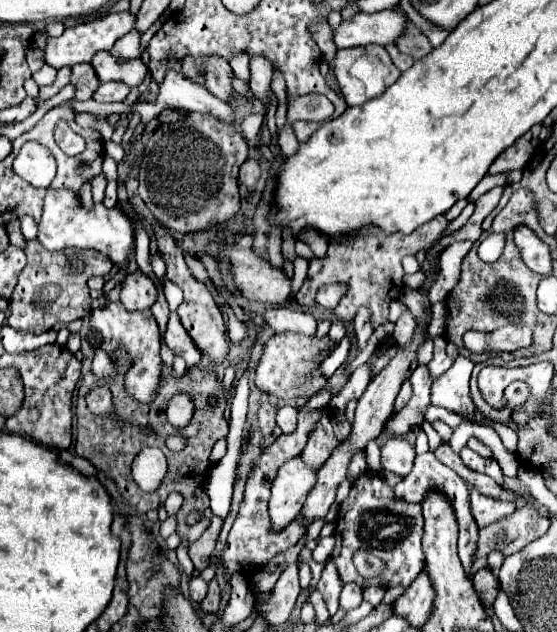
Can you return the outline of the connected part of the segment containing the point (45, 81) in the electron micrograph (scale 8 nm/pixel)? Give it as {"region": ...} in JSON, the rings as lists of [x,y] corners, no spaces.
{"region":[[[44,64],[43,67],[32,75],[33,80],[39,87],[50,85],[56,78],[57,70],[48,64]]]}

